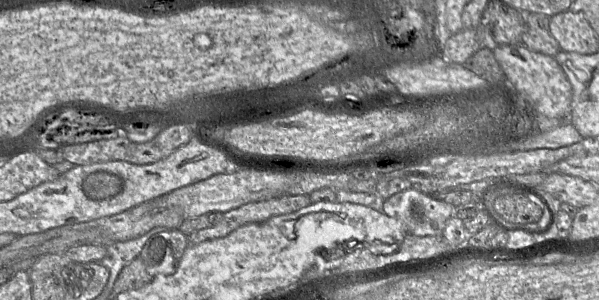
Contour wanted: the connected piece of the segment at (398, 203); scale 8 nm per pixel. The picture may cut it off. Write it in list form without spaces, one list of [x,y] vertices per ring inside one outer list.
[[[416,187],[398,192],[384,200],[383,212],[401,220],[408,229],[409,234],[416,236],[443,236],[446,222],[456,215],[456,207],[433,196],[420,191]]]

